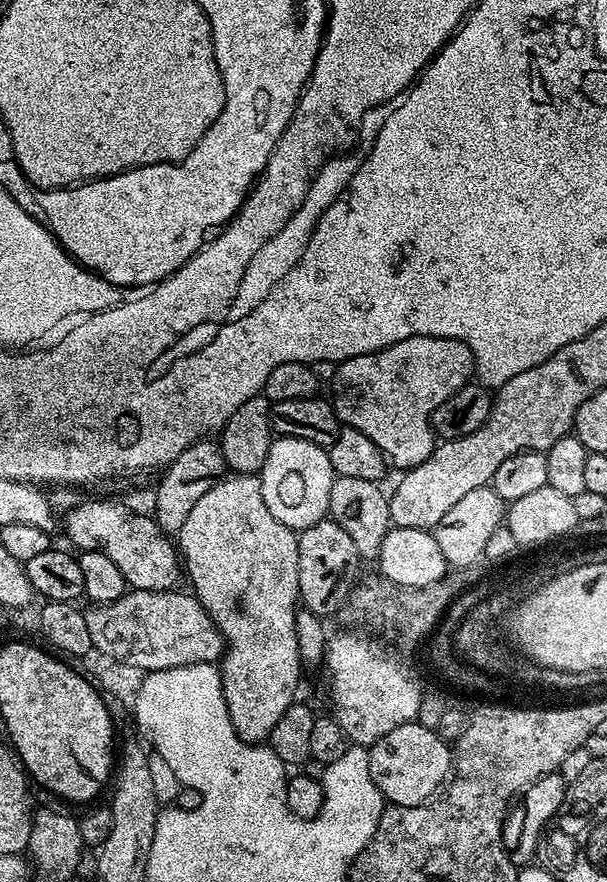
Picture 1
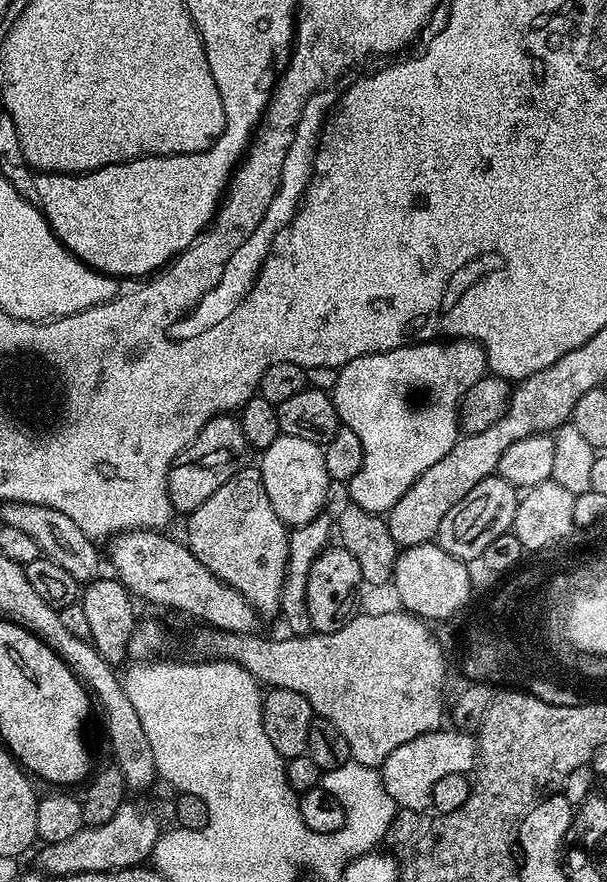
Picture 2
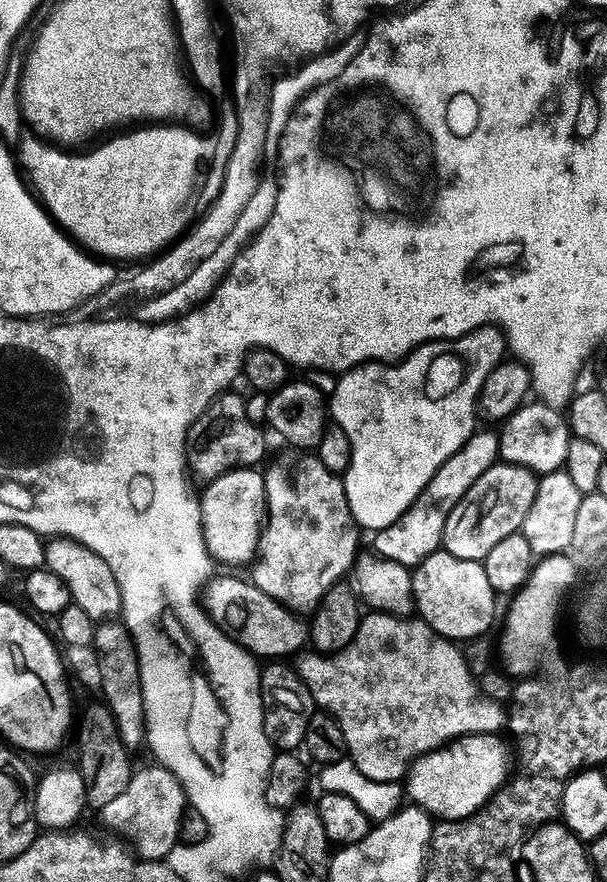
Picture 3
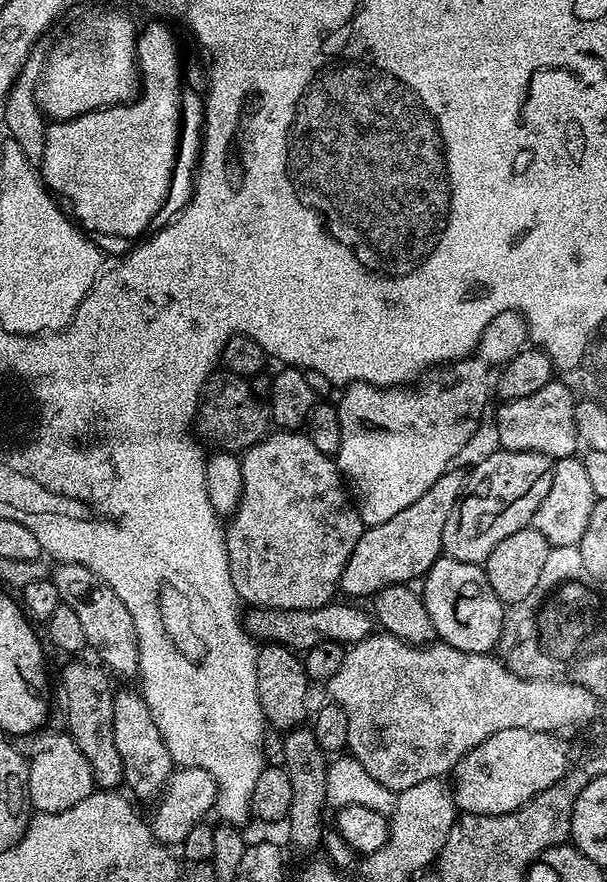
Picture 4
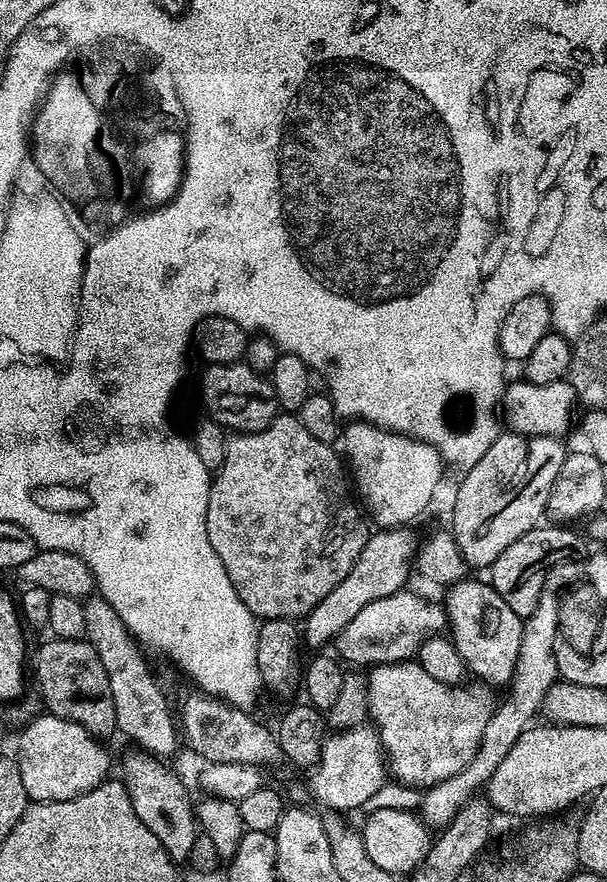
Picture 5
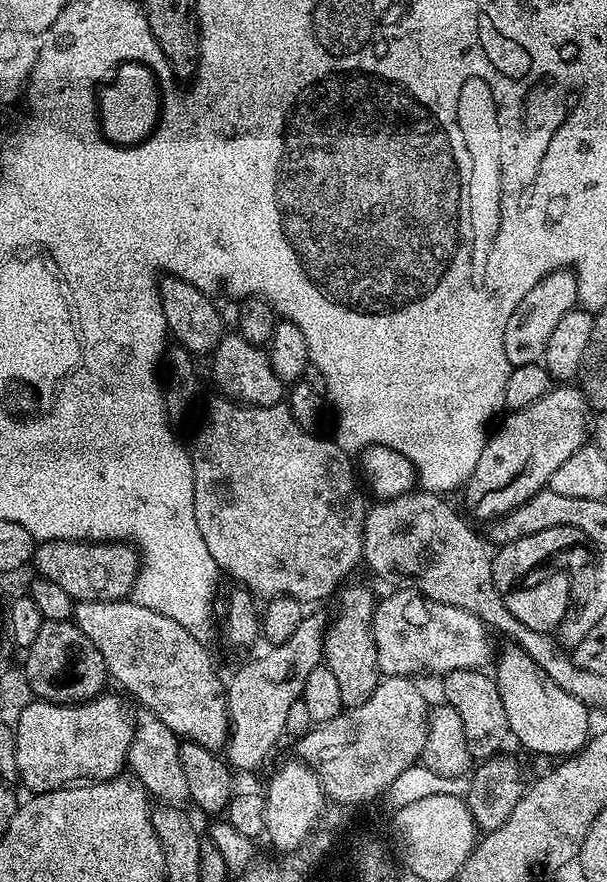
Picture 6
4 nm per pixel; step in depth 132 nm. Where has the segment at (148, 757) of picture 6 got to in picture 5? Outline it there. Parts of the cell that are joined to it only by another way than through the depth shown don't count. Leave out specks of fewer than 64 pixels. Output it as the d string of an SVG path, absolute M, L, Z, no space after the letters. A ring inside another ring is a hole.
M93 594L84 600L84 609L86 610L86 630L88 643L94 646L94 650L98 654L98 658L102 662L103 668L106 670L106 678L110 678L110 694L114 694L114 710L116 711L116 727L119 735L129 736L133 740L137 749L148 752L152 756L161 758L169 758L176 752L176 734L178 738L178 726L174 721L174 714L168 710L168 700L164 697L162 689L156 685L156 680L152 677L152 672L148 669L148 664L144 661L142 653L136 649L137 641L134 639L128 627L122 622L122 618L118 616L114 610L114 606L110 606L110 602L106 602L103 596Z

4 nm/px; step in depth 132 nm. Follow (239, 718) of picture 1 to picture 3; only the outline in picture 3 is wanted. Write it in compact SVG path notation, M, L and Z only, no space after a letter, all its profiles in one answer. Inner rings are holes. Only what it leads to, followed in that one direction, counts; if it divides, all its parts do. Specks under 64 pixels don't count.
M234 468L231 472L222 474L218 478L207 483L208 488L199 497L200 521L204 531L204 541L208 547L213 561L224 564L251 565L258 555L260 546L260 533L266 519L266 497L264 495L264 472L251 468Z

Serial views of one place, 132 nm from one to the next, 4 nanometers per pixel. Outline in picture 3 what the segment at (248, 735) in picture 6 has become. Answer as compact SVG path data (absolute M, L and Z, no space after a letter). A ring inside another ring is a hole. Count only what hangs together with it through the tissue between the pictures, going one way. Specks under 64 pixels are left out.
M477 430L473 432L463 446L458 449L426 482L426 486L418 494L418 498L404 511L397 520L390 526L379 529L372 540L371 547L377 556L385 556L394 562L398 562L402 567L412 570L416 565L421 564L430 553L437 551L441 547L444 539L444 527L446 518L450 518L450 510L458 506L458 502L490 470L490 466L497 463L500 454L500 437L495 431L483 432Z

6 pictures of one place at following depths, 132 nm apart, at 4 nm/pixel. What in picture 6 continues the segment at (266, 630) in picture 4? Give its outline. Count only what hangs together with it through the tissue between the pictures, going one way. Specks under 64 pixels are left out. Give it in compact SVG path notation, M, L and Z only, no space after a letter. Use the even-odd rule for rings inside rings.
M392 590L389 593L385 600L381 599L377 603L372 615L374 646L378 650L378 666L384 676L420 678L423 672L433 672L436 678L442 678L447 672L484 670L493 663L494 648L492 652L492 640L488 637L490 629L477 616L458 606L446 606L442 602L434 602L420 592Z

